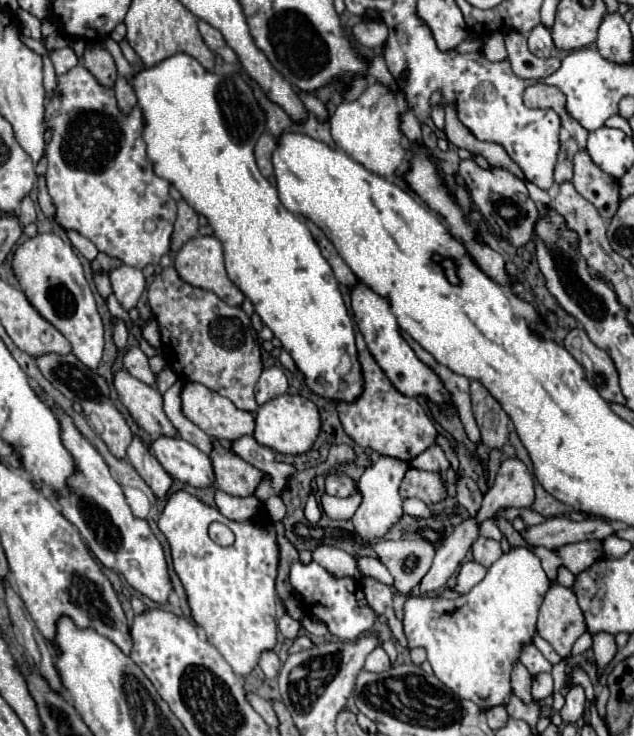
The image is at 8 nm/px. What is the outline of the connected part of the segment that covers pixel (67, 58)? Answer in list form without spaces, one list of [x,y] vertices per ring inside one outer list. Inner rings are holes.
[[[65,46],[65,48],[61,48],[61,50],[53,50],[53,52],[51,52],[51,62],[53,62],[53,66],[55,66],[57,76],[69,72],[73,66],[79,64],[77,54],[73,52],[71,46]]]

